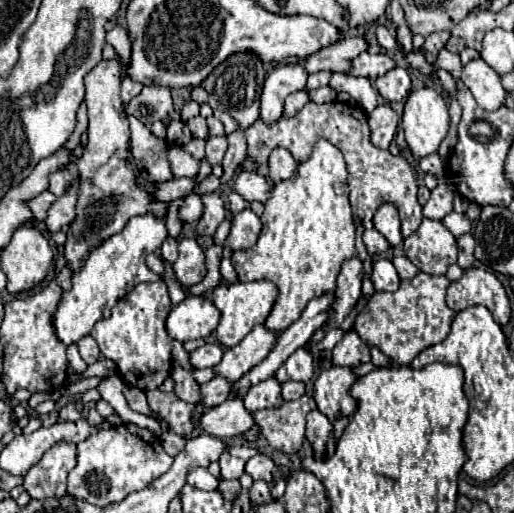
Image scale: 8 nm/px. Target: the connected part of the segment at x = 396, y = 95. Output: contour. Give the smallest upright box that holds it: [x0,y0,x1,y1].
[375,68,411,102]

